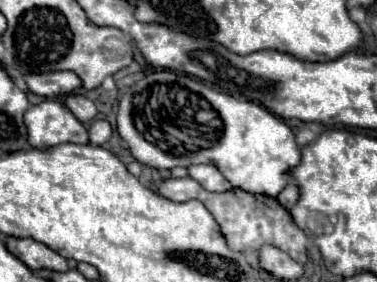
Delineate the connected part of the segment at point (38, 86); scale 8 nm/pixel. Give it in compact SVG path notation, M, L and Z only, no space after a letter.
M49 71L49 73L27 73L25 85L31 93L43 95L43 97L61 97L77 87L81 87L81 79L75 73L69 71Z

